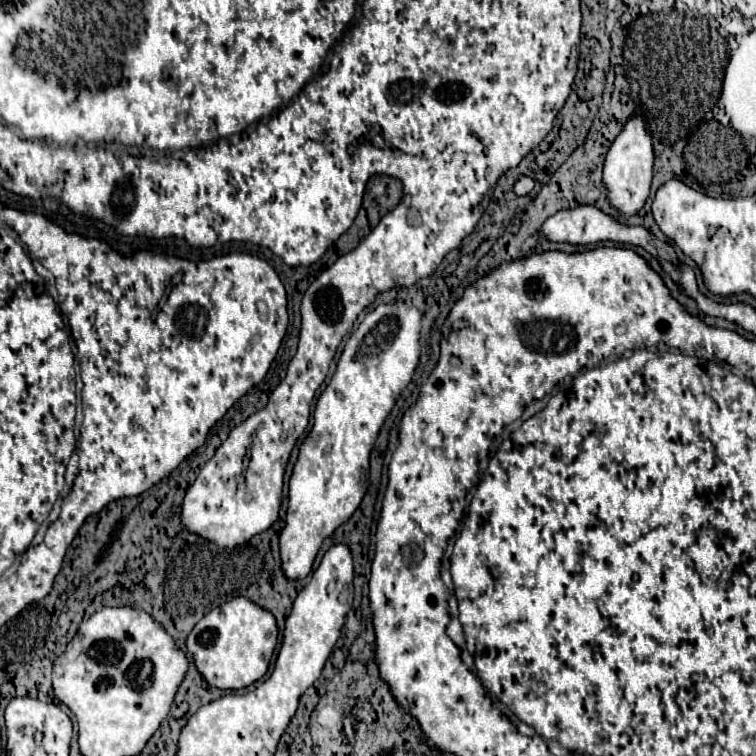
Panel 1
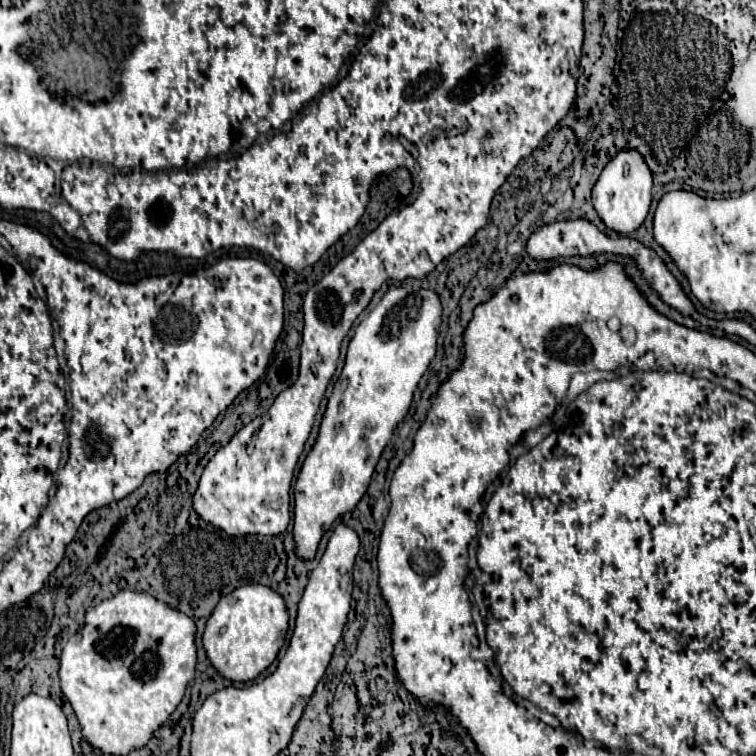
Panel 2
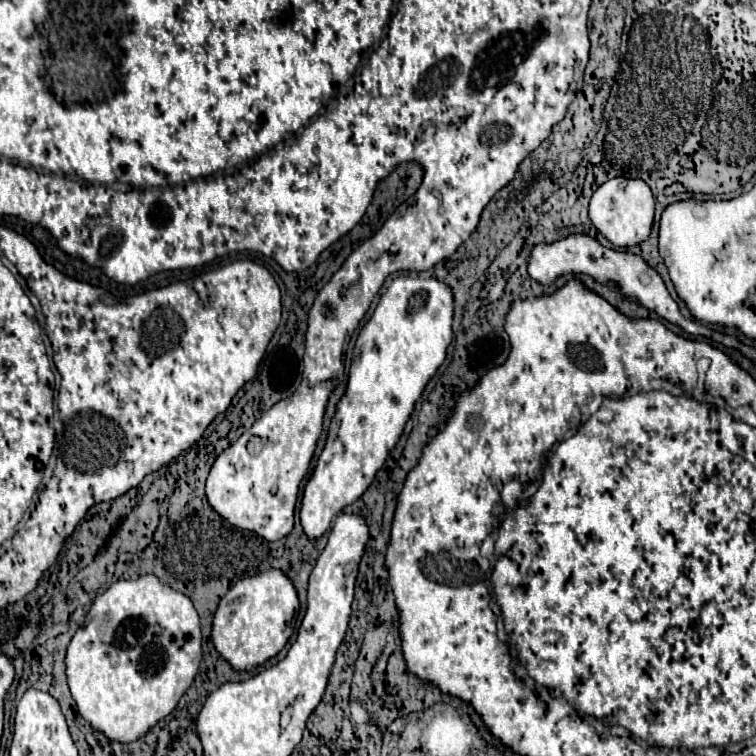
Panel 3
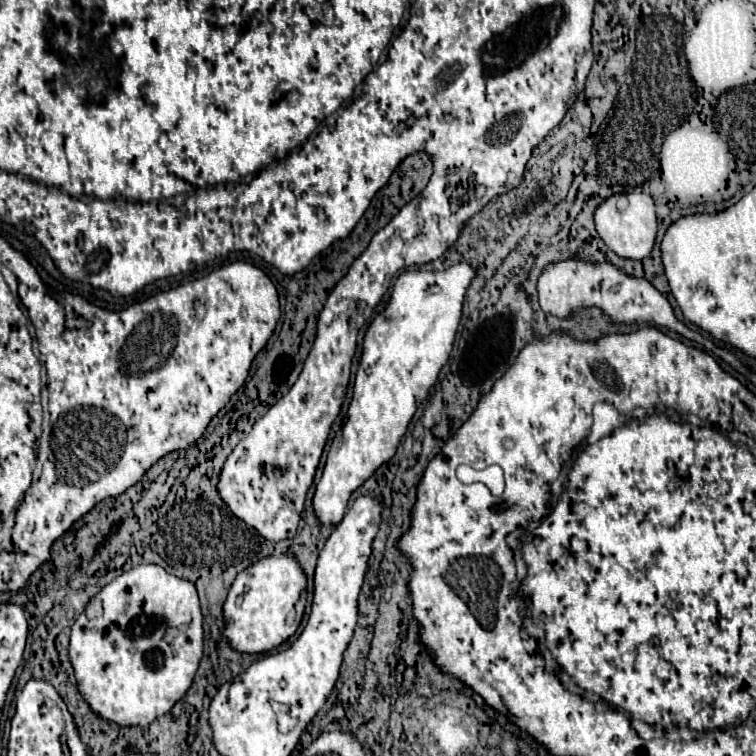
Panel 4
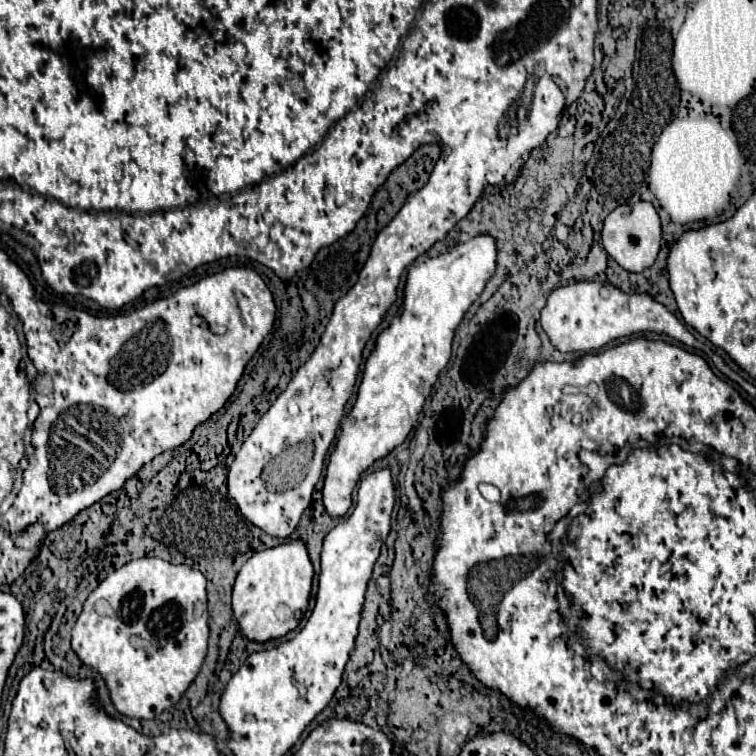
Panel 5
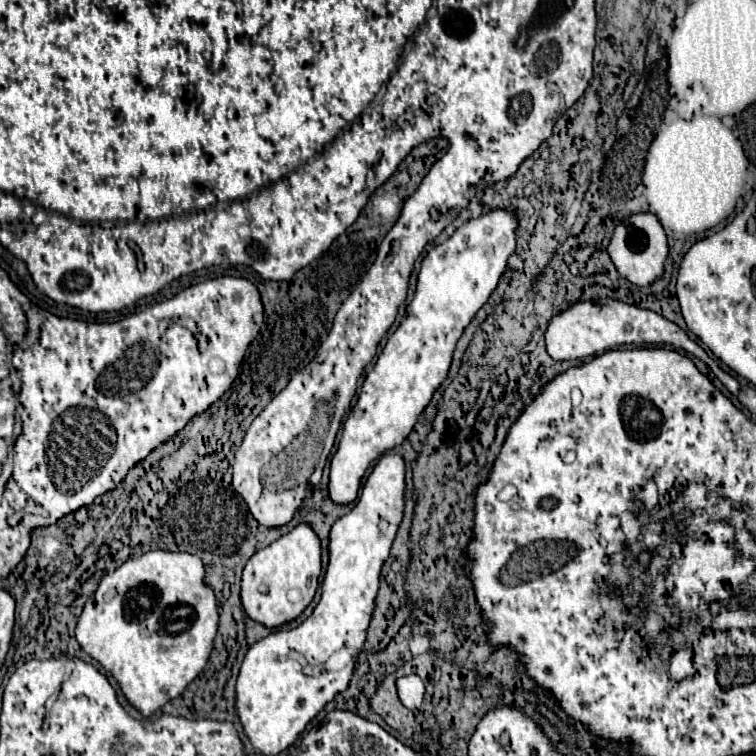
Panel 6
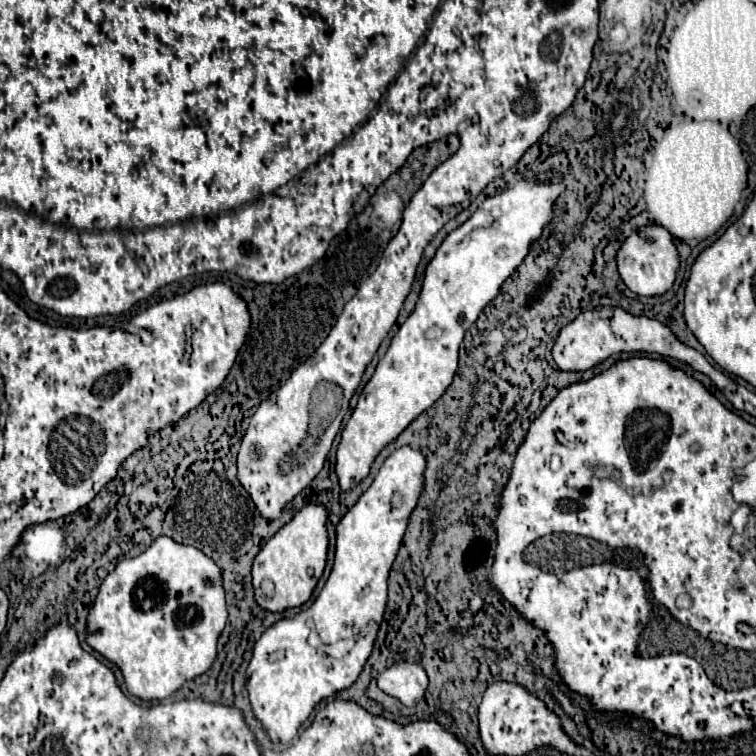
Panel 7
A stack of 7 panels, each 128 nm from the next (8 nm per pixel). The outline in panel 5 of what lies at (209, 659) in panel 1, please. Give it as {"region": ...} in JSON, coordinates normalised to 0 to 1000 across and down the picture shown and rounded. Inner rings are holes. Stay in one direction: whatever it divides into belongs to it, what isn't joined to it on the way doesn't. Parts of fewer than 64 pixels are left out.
{"region":[[[386,714],[381,720],[339,730],[317,751],[307,783],[307,807],[320,841],[349,852],[386,836],[407,807],[413,762],[413,743],[399,714]]]}

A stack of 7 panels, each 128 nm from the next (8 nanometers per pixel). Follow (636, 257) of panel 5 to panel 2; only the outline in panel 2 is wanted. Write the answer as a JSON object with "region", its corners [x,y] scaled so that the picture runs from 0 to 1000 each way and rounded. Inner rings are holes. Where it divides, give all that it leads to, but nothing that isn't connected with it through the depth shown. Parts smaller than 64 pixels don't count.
{"region":[[[823,196],[815,201],[812,209],[799,220],[786,251],[783,251],[783,267],[791,280],[791,286],[799,291],[799,296],[820,310],[839,307],[854,288],[860,267],[862,267],[862,228],[852,212],[852,206],[841,196]]]}

